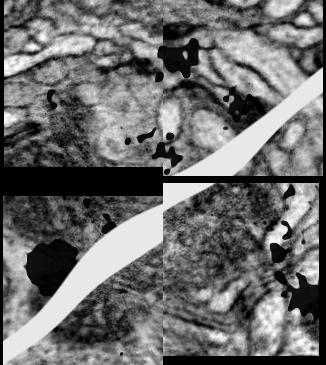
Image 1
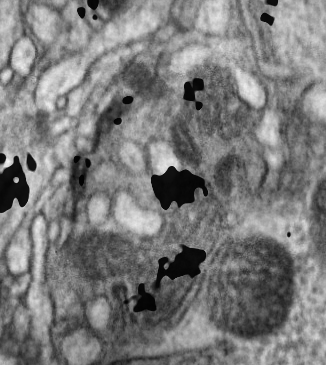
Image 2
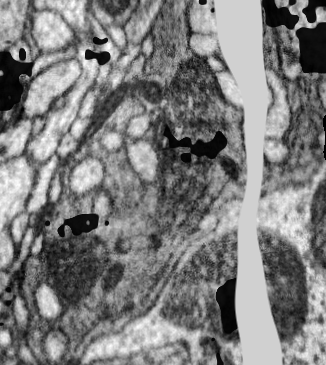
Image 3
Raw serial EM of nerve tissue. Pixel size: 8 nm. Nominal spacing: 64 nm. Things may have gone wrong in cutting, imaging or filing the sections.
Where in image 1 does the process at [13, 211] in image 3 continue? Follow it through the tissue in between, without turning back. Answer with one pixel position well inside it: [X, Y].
[41, 31]

